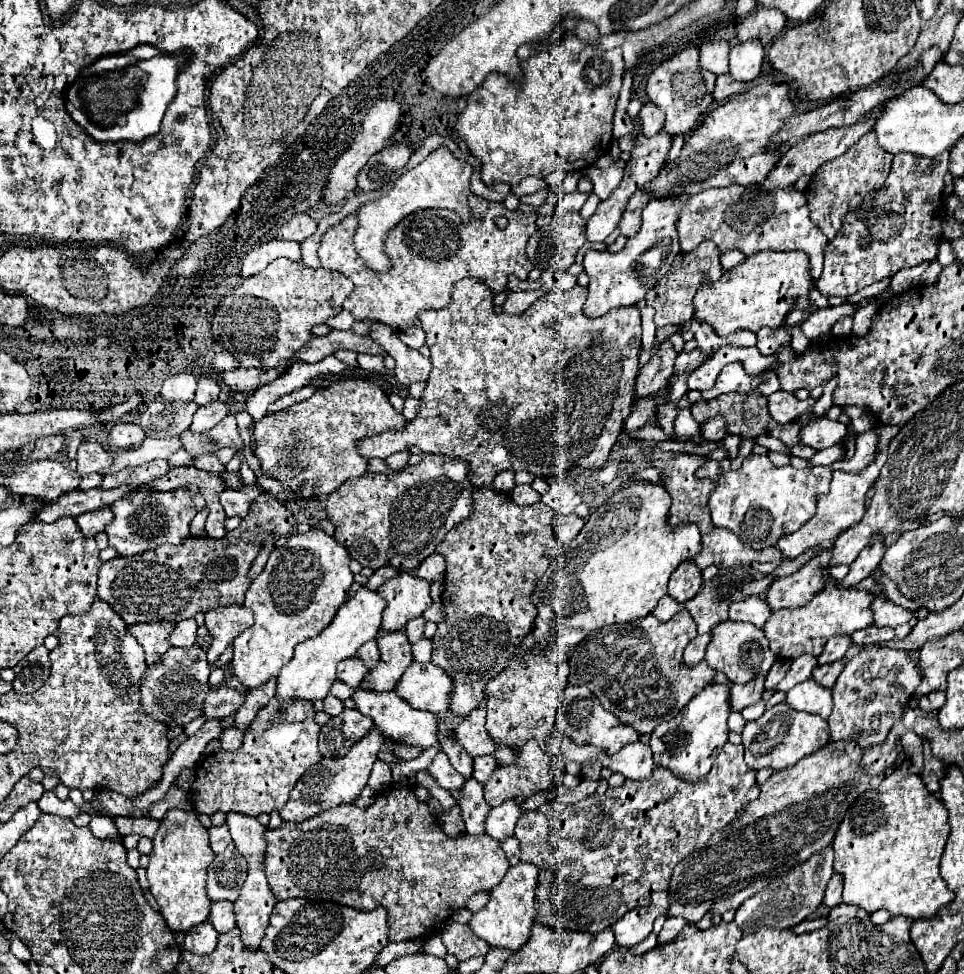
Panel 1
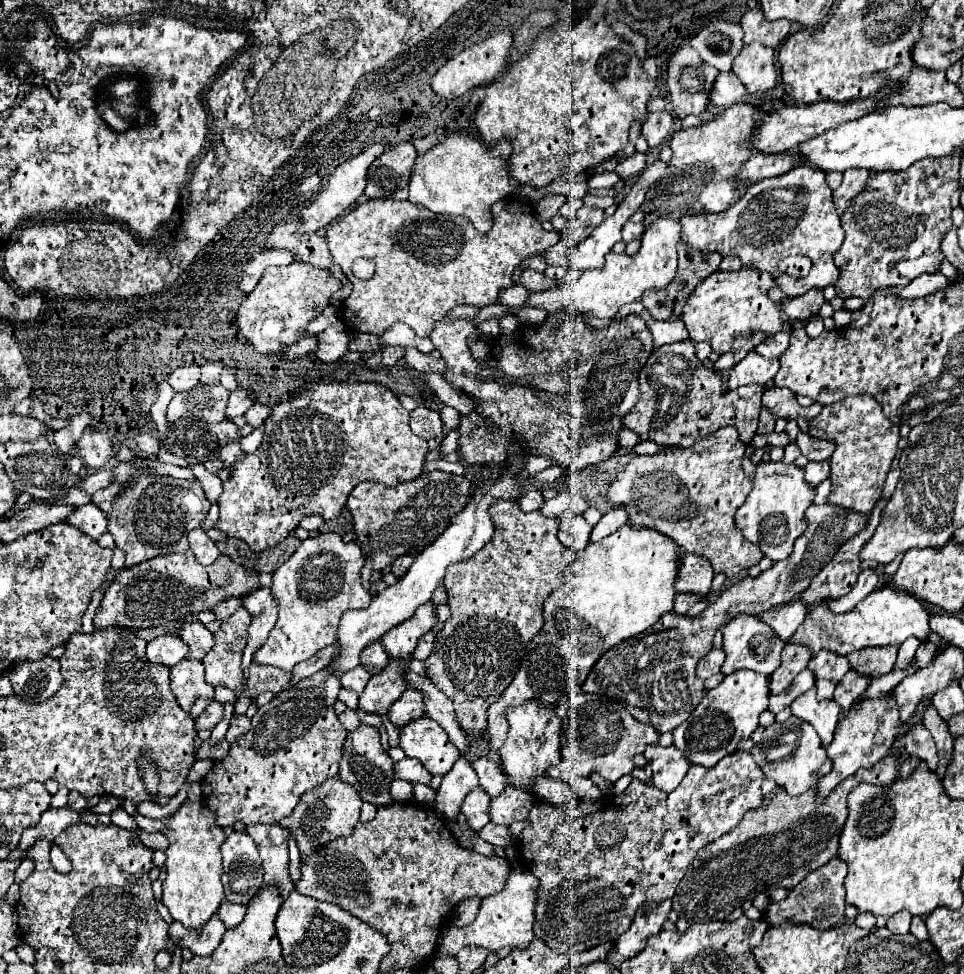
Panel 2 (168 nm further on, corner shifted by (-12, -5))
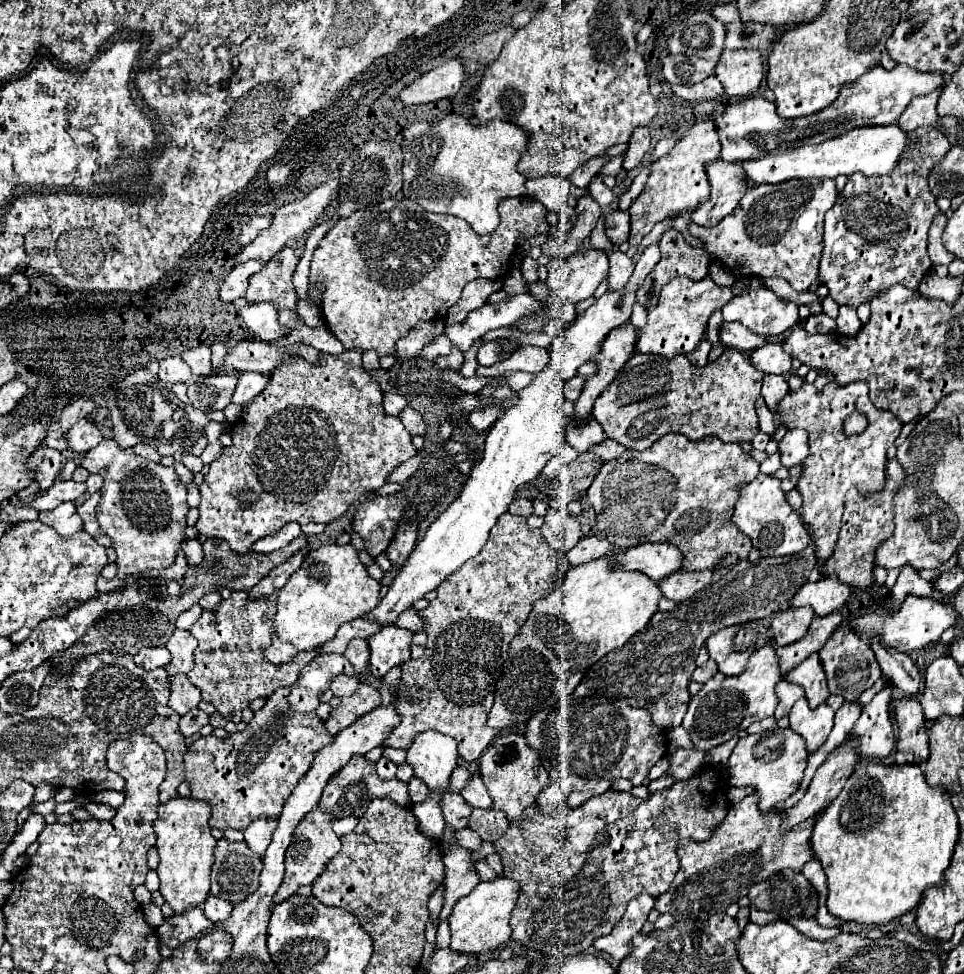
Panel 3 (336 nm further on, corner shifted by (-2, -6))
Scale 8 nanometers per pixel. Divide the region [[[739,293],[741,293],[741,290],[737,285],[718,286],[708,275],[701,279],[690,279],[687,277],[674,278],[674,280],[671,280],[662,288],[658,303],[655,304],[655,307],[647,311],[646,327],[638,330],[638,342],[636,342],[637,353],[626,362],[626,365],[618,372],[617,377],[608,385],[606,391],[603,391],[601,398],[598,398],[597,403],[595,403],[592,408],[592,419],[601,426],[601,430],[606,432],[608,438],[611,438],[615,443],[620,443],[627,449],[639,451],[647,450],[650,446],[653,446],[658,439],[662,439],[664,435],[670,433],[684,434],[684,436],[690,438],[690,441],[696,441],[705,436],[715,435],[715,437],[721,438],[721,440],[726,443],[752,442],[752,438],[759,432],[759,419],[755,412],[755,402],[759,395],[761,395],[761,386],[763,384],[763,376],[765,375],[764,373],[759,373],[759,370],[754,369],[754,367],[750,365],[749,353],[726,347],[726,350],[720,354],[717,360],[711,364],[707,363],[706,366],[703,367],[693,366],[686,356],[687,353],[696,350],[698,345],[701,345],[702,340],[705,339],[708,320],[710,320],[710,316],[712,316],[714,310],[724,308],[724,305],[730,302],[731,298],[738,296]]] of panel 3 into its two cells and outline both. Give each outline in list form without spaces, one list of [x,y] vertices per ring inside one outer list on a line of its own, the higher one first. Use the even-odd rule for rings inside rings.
[[[708,275],[701,279],[674,278],[662,288],[655,307],[647,311],[646,327],[638,330],[637,353],[674,358],[696,350],[705,339],[708,320],[714,310],[724,308],[739,293],[741,290],[737,285],[718,286]]]
[[[727,347],[725,349],[717,360],[703,367],[693,366],[683,354],[674,358],[659,354],[634,354],[594,404],[592,419],[615,443],[639,451],[647,450],[658,439],[670,433],[684,434],[690,441],[715,435],[726,443],[752,442],[752,438],[759,432],[755,402],[761,395],[765,375],[750,365],[749,353]]]

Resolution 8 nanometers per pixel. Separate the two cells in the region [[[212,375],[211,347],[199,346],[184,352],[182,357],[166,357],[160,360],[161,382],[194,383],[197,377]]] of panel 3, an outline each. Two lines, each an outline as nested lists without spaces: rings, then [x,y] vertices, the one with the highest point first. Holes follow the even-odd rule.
[[[202,345],[199,348],[192,348],[184,352],[181,358],[190,367],[191,374],[196,378],[212,375],[211,347]]]
[[[179,356],[166,357],[160,360],[160,376],[161,382],[167,383],[194,383],[195,375],[191,374],[190,367],[187,366],[183,358]]]

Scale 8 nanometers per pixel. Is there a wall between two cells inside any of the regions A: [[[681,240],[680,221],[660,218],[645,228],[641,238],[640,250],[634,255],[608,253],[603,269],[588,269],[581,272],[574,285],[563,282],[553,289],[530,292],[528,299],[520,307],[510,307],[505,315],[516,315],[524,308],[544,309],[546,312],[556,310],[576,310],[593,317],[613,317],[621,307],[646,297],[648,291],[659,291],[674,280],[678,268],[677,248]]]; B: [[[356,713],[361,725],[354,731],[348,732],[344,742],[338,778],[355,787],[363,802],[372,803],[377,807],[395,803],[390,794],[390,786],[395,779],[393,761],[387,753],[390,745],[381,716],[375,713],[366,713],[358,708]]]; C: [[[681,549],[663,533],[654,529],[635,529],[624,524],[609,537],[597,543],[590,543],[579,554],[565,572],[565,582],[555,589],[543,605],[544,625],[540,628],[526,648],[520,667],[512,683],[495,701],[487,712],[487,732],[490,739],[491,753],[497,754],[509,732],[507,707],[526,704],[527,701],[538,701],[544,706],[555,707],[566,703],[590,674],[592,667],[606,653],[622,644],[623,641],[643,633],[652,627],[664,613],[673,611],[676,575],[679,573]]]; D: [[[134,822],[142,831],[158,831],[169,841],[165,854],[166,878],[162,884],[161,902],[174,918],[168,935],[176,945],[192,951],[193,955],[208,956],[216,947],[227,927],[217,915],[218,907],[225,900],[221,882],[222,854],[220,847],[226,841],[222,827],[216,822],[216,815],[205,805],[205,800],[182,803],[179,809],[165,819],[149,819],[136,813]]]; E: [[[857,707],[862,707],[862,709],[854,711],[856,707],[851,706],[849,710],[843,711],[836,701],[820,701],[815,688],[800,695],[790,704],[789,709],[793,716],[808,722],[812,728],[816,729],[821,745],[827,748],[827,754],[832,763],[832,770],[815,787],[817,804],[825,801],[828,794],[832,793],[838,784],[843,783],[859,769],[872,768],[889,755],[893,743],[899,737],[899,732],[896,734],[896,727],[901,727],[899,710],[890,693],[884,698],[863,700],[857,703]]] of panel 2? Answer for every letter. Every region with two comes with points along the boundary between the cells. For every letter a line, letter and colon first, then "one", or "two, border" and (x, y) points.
A: one
B: two, border (361, 724), (365, 723), (374, 726), (378, 730), (379, 742), (386, 751)
C: one
D: two, border (216, 913), (214, 912), (198, 928), (186, 927), (179, 921), (174, 921)
E: two, border (843, 711), (835, 726), (831, 742), (826, 747)

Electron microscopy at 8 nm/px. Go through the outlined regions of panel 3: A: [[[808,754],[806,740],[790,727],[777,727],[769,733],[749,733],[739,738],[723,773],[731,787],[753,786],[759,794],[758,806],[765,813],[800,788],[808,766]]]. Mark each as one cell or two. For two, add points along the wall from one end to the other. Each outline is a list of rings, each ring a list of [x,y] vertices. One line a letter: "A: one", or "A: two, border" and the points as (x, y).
A: one

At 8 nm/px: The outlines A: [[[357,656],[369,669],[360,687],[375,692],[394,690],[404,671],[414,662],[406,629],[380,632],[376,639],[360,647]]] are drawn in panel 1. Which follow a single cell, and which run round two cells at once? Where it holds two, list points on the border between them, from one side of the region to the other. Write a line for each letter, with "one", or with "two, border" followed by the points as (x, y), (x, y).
A: two, border (375, 639), (380, 658), (369, 669)

